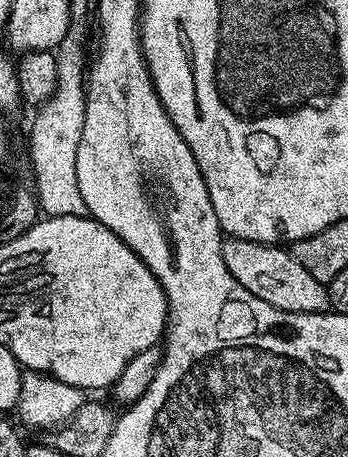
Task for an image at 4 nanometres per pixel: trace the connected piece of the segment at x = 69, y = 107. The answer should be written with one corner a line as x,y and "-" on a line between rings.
75,35
64,38
56,53
58,67
58,83
50,95
50,99
35,110
36,118
32,121
32,138
28,141
28,149
32,152
32,169
36,172
34,189
38,194
38,205
49,217
88,216
86,199
82,199
82,191
78,191
76,178
76,160
78,159
78,143
82,139
82,127
86,119
86,57
80,50
80,41

